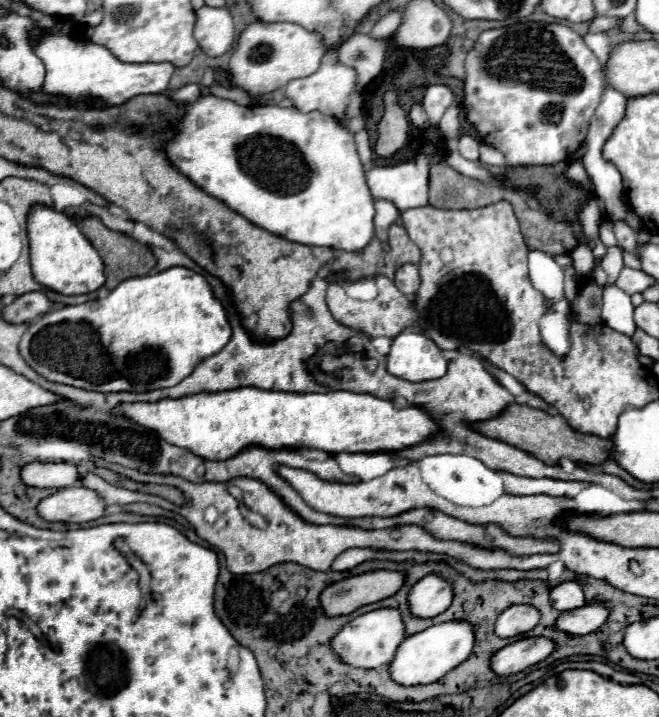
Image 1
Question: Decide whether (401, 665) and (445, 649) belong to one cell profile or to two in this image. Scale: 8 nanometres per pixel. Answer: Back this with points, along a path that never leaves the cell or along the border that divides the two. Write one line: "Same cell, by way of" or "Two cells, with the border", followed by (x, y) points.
Same cell, by way of (423, 658)

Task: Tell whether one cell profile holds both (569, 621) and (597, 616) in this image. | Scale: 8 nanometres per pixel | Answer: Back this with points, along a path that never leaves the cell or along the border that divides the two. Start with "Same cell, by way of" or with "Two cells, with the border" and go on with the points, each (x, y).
Same cell, by way of (584, 626)

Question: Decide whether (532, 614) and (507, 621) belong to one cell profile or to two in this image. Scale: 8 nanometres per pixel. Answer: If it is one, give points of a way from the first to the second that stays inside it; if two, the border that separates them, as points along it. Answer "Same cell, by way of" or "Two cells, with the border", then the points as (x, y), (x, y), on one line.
Same cell, by way of (520, 620)

